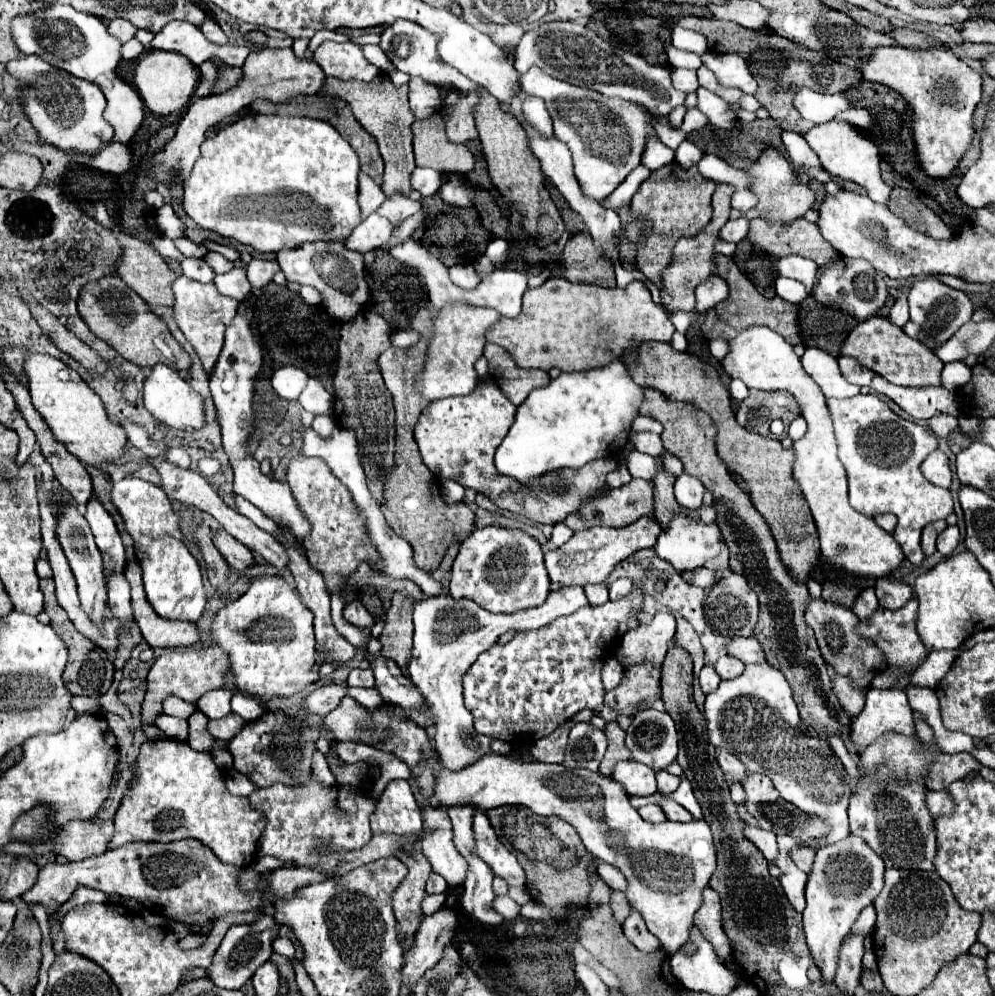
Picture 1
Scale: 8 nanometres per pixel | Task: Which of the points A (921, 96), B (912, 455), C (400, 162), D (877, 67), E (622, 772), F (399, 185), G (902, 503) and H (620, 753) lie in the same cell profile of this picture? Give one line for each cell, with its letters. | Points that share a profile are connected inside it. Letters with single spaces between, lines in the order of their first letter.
A D
B G
C F
E
H

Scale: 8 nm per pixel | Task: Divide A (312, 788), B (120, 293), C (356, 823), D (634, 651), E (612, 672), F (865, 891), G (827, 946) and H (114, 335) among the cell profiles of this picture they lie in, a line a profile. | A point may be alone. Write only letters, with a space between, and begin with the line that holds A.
A C
B H
D
E
F G

